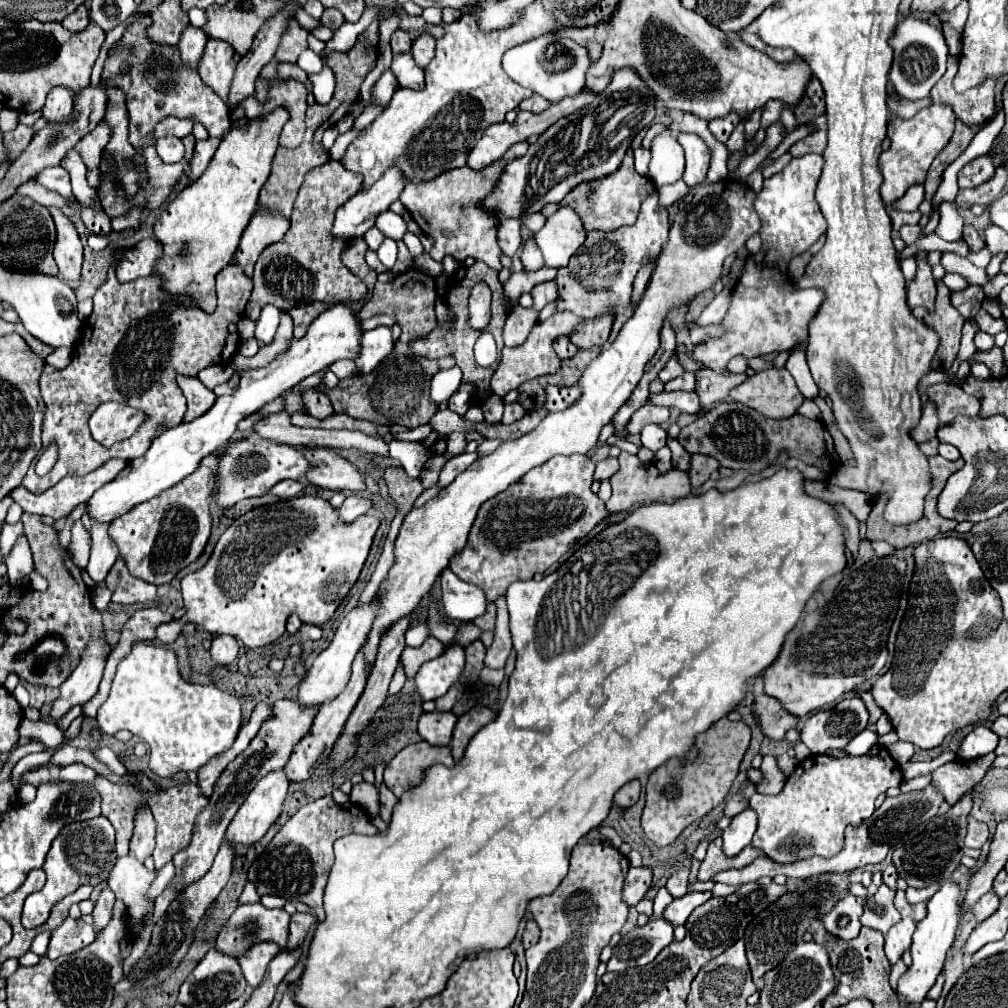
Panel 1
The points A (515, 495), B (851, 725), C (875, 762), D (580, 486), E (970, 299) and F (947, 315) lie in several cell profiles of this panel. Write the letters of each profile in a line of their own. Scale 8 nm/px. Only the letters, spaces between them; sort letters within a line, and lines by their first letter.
A D
B
C
E
F

